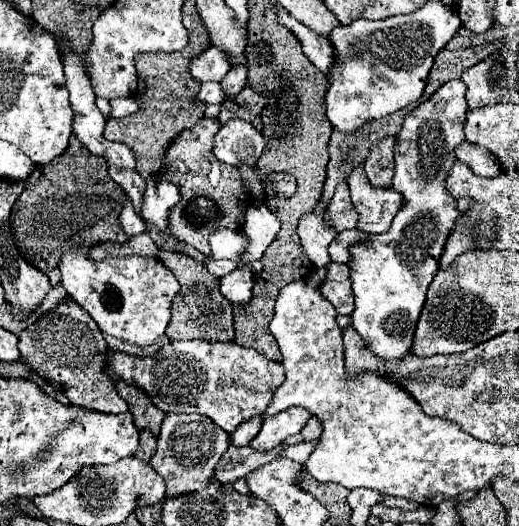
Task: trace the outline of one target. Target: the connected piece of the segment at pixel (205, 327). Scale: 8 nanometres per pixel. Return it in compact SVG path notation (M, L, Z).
M159 251L159 261L175 275L181 289L171 305L171 321L165 329L169 339L207 339L207 341L233 341L233 307L219 293L219 279L213 277L207 267L187 255L179 253L163 253Z

